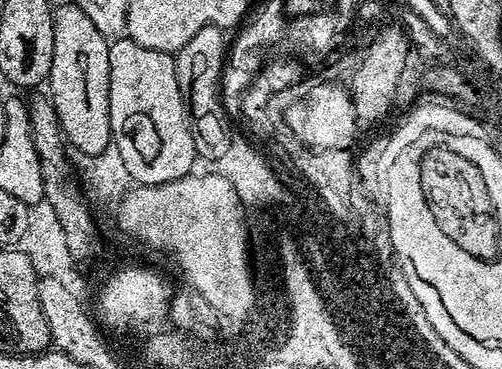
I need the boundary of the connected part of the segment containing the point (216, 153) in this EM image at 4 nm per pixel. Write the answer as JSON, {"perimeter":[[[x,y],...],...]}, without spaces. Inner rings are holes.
{"perimeter":[[[210,24],[197,30],[197,34],[193,34],[193,38],[189,38],[189,42],[185,42],[185,46],[181,46],[178,52],[174,53],[177,82],[187,105],[195,134],[195,155],[200,161],[223,162],[233,135],[232,121],[223,108],[220,96],[220,80],[229,51],[229,40],[223,36],[226,36],[224,29]]]}

